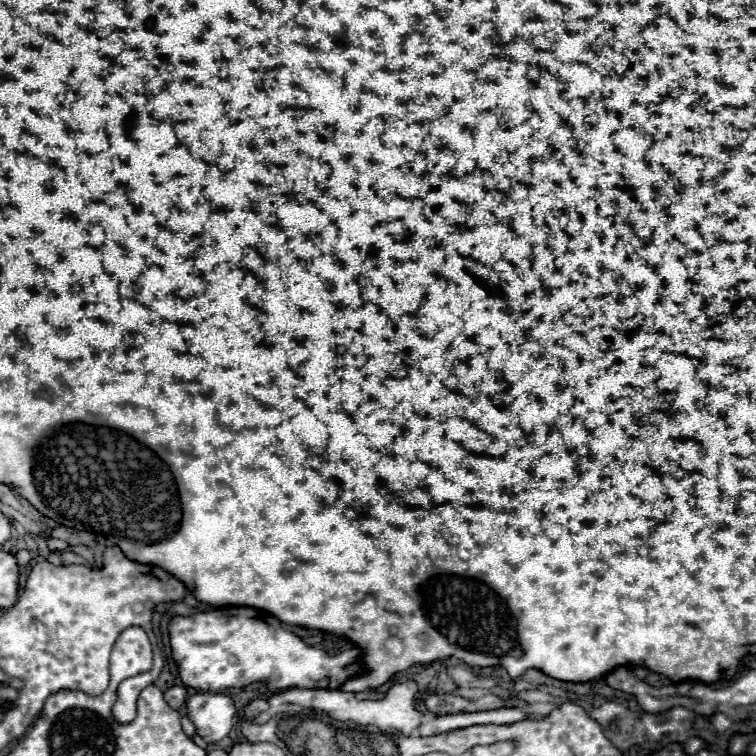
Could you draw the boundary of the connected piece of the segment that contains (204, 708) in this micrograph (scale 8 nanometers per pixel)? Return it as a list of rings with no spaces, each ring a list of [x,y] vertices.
[[[198,692],[187,699],[186,708],[186,716],[196,726],[196,734],[208,744],[226,738],[232,730],[232,714],[236,710],[228,694]]]

